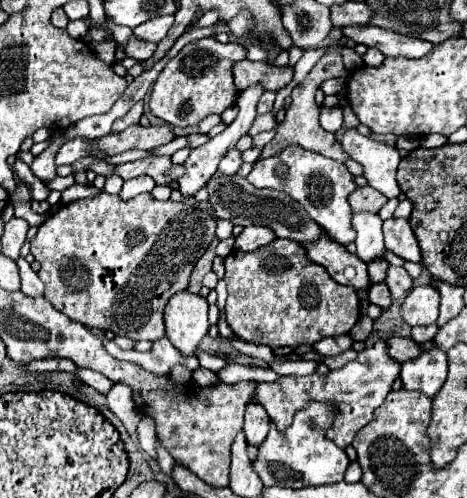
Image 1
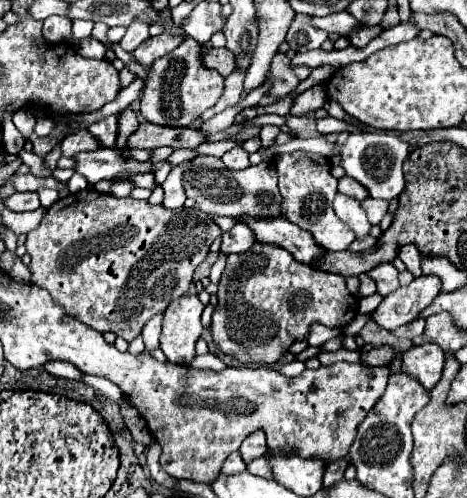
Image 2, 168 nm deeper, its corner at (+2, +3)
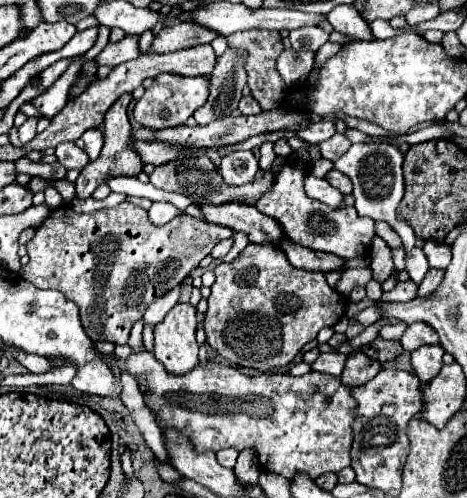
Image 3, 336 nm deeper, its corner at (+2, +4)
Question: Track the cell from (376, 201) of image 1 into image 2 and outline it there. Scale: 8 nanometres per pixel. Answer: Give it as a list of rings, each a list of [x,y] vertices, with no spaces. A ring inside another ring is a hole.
[[[347,175],[339,179],[339,193],[349,195],[349,197],[353,197],[353,199],[357,199],[357,201],[367,199],[365,189],[361,189],[361,185],[357,185],[357,181],[353,181],[353,179],[347,177]]]

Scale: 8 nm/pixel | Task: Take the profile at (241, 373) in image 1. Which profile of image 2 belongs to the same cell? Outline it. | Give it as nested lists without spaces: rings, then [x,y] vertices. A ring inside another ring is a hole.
[[[207,353],[207,355],[197,355],[191,365],[193,365],[195,369],[211,369],[211,371],[221,371],[221,369],[227,367],[219,357],[215,357],[215,355],[211,355],[211,353]]]

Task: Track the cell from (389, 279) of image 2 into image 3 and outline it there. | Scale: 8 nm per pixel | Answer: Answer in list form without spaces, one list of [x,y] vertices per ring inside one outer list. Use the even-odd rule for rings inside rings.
[[[349,268],[341,276],[341,282],[337,284],[337,292],[341,292],[343,296],[349,296],[349,292],[355,286],[367,286],[369,280],[373,280],[371,268]]]

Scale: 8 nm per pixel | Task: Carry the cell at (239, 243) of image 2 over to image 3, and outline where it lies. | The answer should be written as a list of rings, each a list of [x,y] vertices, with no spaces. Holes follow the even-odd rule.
[[[225,238],[225,240],[221,240],[213,250],[211,250],[211,256],[215,258],[215,260],[221,260],[229,250],[231,250],[231,246],[233,246],[233,238]]]

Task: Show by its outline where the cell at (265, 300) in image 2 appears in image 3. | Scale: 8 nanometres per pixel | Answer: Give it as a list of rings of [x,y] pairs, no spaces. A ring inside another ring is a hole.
[[[247,244],[247,248],[229,264],[221,262],[217,268],[215,268],[215,284],[211,286],[211,296],[209,296],[209,310],[205,312],[205,332],[207,332],[207,342],[211,344],[213,350],[217,350],[219,356],[223,356],[225,360],[229,360],[231,364],[235,366],[249,366],[249,368],[255,368],[259,372],[269,372],[273,368],[281,368],[281,366],[287,366],[289,362],[293,362],[293,358],[301,352],[301,348],[309,342],[309,340],[315,340],[319,330],[325,328],[325,326],[335,326],[347,312],[347,298],[341,296],[335,288],[331,288],[325,280],[325,274],[321,272],[307,272],[307,270],[299,270],[299,268],[293,268],[285,256],[285,252],[281,252],[281,248],[277,246],[269,246],[269,244]]]

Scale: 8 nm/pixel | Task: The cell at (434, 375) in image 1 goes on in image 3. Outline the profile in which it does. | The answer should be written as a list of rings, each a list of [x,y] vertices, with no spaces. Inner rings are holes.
[[[421,346],[411,354],[413,372],[419,376],[423,384],[437,376],[437,372],[443,366],[443,354],[445,350],[441,346]]]

